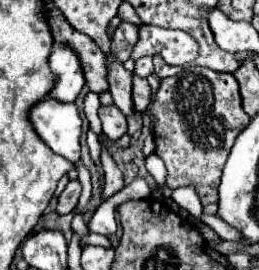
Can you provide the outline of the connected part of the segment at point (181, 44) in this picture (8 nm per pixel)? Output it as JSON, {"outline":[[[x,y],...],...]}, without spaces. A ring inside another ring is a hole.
{"outline":[[[150,25],[140,27],[140,41],[136,47],[160,47],[160,55],[174,61],[174,65],[186,65],[198,55],[198,43],[186,35],[186,31]]]}

